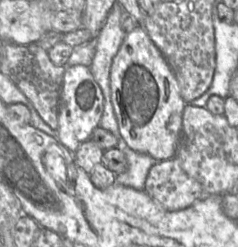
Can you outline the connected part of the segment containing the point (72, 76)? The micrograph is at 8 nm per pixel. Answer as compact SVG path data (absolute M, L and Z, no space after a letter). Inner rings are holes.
M83 65L66 67L58 109L58 141L74 153L99 126L103 109L104 97L90 69Z

